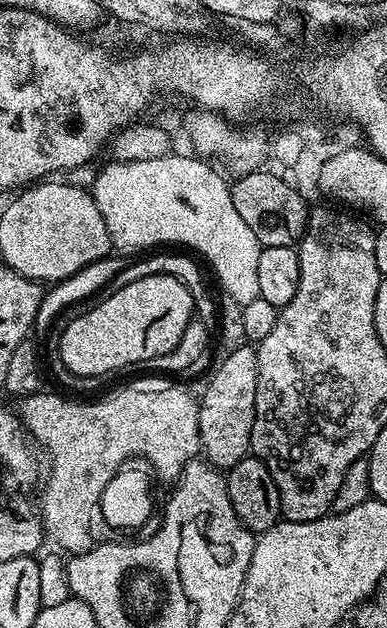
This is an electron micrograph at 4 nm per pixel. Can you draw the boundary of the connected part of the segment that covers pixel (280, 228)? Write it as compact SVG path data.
M268 169L246 171L237 180L232 180L229 192L239 217L243 217L262 247L297 247L300 244L309 223L310 208L303 197L295 193L286 182L273 176Z

